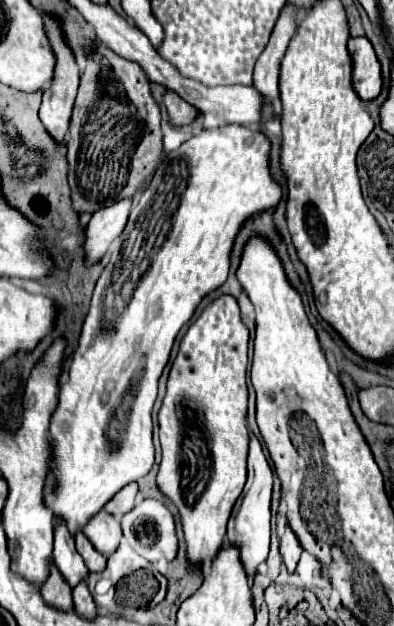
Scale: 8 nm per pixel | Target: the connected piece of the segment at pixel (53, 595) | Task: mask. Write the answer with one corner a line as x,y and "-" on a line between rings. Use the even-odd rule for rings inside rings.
49,559
49,577
41,585
41,595
47,603
53,603
55,607
73,607
71,587
65,581
65,577
59,573
53,559

